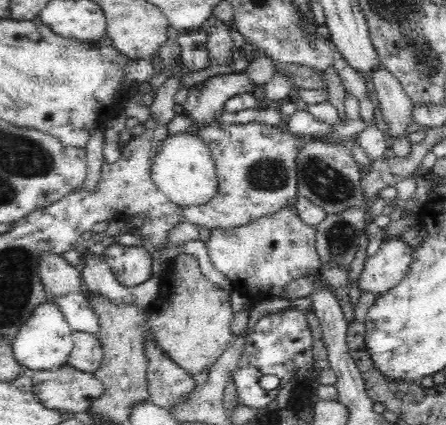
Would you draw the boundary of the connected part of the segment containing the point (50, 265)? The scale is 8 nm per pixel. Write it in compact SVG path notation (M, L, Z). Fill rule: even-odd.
M45 253L40 256L39 276L47 296L85 292L80 272L62 255Z

